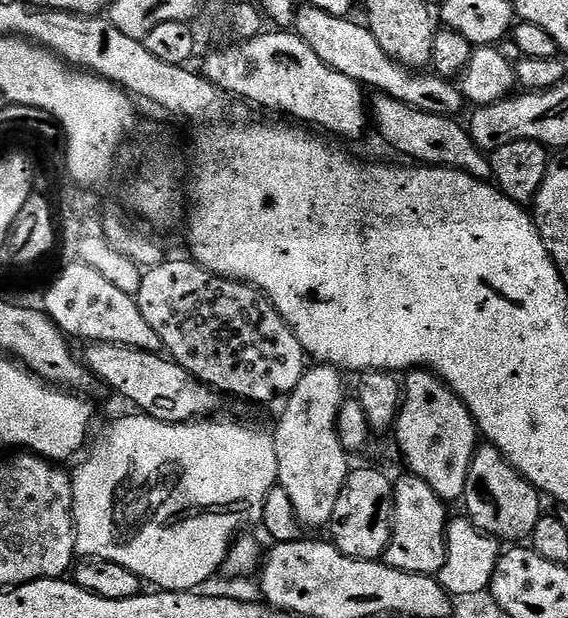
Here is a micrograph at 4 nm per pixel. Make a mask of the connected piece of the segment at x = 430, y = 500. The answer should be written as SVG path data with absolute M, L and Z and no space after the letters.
M411 474L396 476L394 480L394 522L392 523L392 541L384 552L383 563L394 570L410 574L436 576L446 562L446 542L444 535L450 519L449 505L430 490L422 478Z

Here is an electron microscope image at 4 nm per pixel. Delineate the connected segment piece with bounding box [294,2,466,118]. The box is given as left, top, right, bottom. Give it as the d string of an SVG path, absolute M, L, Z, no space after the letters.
M304 2L296 9L294 31L302 38L302 42L306 42L306 46L310 46L310 50L314 50L314 54L318 54L318 58L322 58L322 62L326 62L326 66L338 70L338 74L346 74L346 78L354 78L362 86L367 86L369 89L376 88L372 90L394 98L398 102L406 102L406 106L414 106L423 112L453 118L461 115L459 112L466 108L464 93L451 79L435 74L424 76L428 74L420 70L403 68L390 58L390 54L386 54L386 50L382 50L382 46L378 46L378 38L374 38L374 34L363 23L355 24L354 21L355 19L346 16L326 14L326 10L318 10L311 2Z

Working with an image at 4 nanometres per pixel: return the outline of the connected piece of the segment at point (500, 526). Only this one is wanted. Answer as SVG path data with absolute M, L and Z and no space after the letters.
M485 443L483 446L477 447L476 457L470 462L470 470L466 474L466 490L462 497L463 511L466 513L472 525L479 532L486 536L494 536L501 542L524 542L531 537L534 526L538 526L542 515L540 509L541 493L522 474L518 474L518 470L514 470L506 462L506 458L495 446Z

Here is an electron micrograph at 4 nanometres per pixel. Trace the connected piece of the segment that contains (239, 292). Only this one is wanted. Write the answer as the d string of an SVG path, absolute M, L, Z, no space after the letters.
M165 258L144 272L142 286L138 286L134 299L150 330L158 334L161 349L178 366L194 374L194 378L203 384L216 389L217 393L229 392L232 396L241 396L256 404L268 404L271 400L283 401L296 389L298 382L302 382L306 371L306 353L302 342L298 342L294 330L290 330L270 298L266 298L266 294L258 291L253 284L215 276L191 258Z

